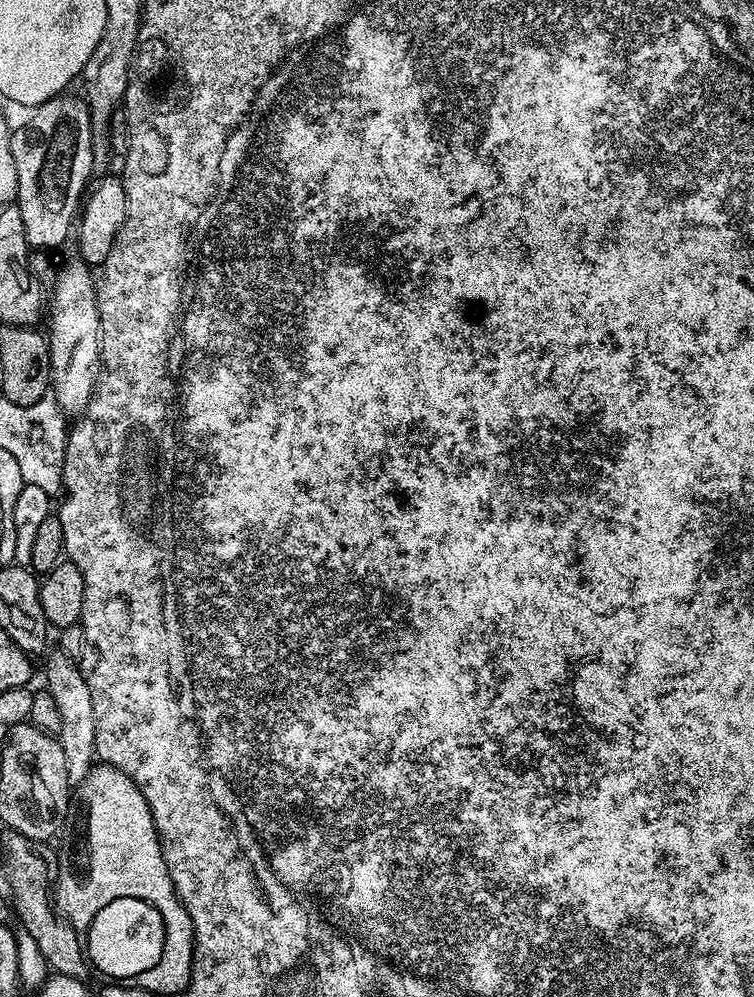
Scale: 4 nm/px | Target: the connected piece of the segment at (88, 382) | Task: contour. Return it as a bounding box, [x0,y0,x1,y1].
[46,258,102,414]

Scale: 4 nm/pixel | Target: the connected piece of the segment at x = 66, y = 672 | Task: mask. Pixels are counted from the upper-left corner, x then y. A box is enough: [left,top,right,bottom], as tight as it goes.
[44,650,97,786]

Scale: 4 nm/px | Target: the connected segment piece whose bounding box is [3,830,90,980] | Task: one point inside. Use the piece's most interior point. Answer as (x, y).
(28, 874)

